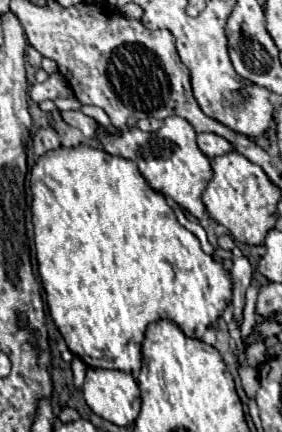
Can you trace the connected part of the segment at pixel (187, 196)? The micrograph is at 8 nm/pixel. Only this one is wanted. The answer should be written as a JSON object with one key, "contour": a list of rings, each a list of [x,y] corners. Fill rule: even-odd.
{"contour":[[[171,116],[163,120],[163,126],[157,132],[141,132],[139,128],[131,128],[127,132],[107,132],[101,124],[97,126],[97,144],[101,150],[105,150],[111,156],[121,156],[131,162],[135,162],[147,180],[147,184],[163,194],[173,198],[183,210],[187,210],[191,216],[201,218],[205,214],[205,206],[201,202],[201,194],[211,180],[213,172],[209,166],[209,158],[197,148],[195,142],[195,130],[193,126],[179,118]]]}

